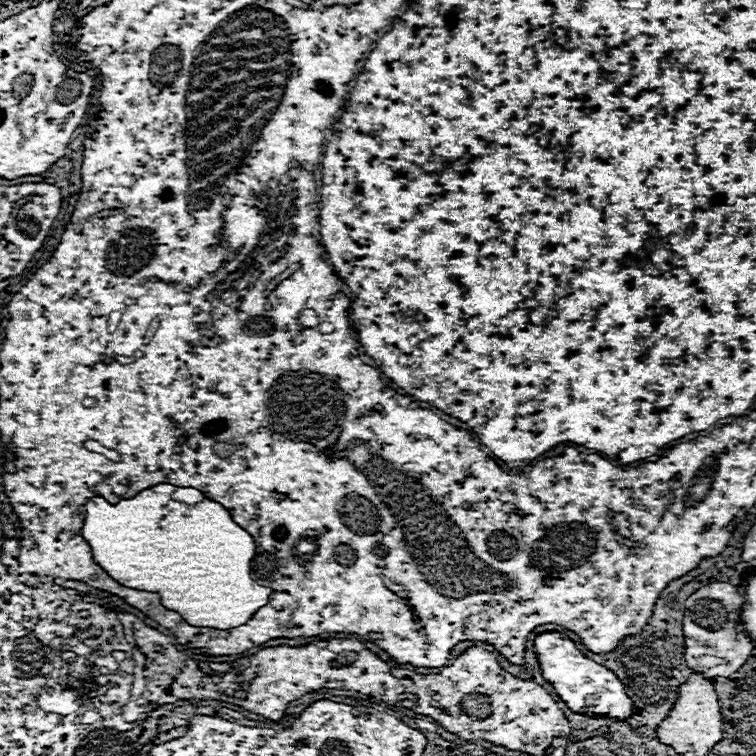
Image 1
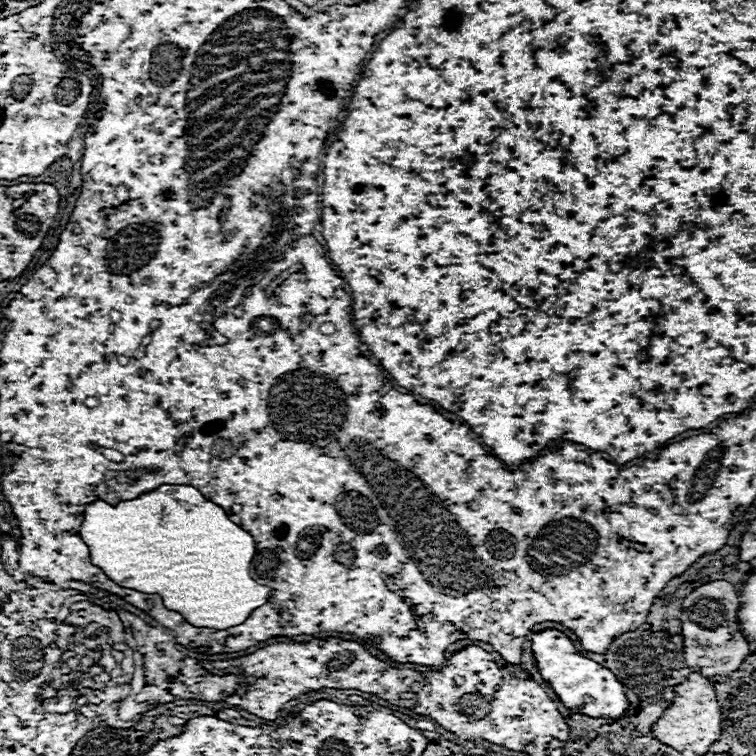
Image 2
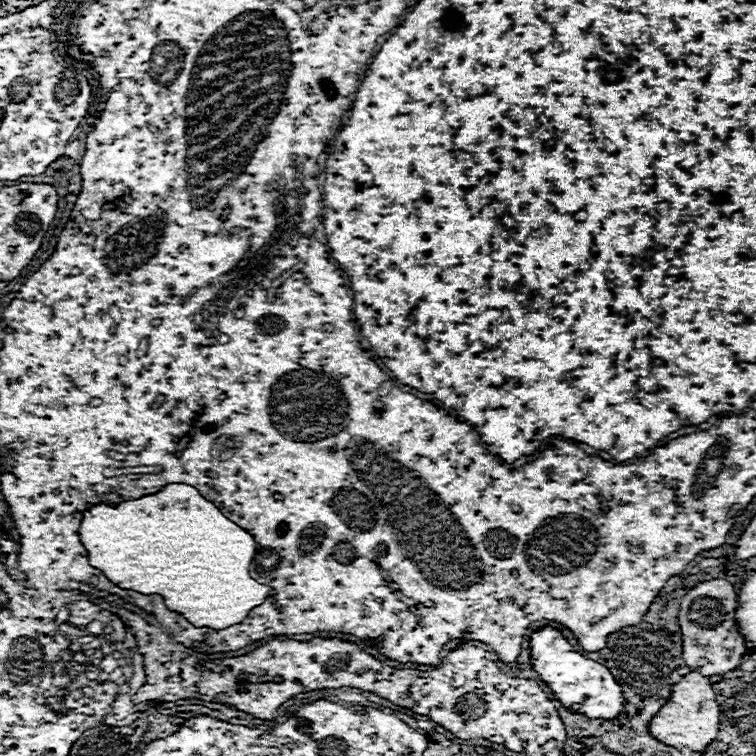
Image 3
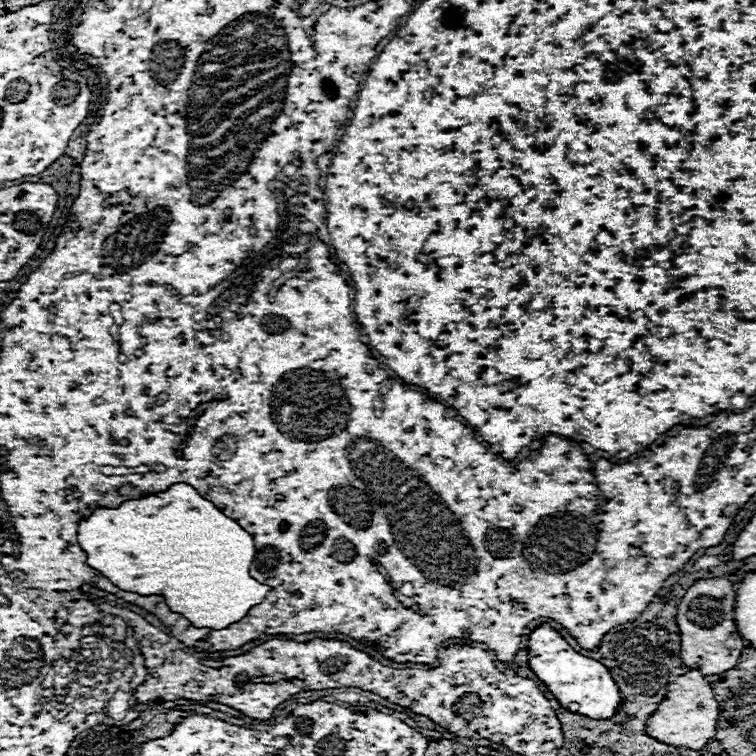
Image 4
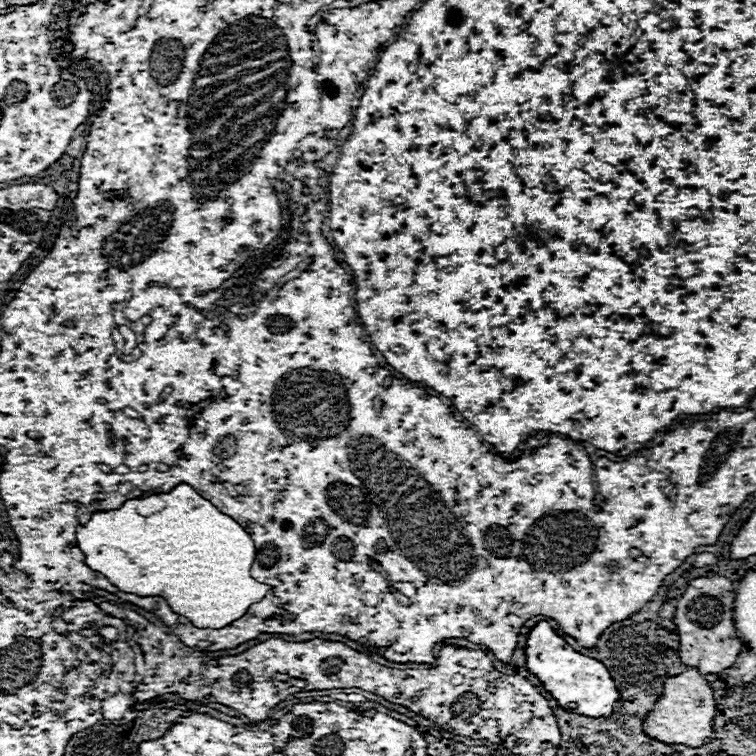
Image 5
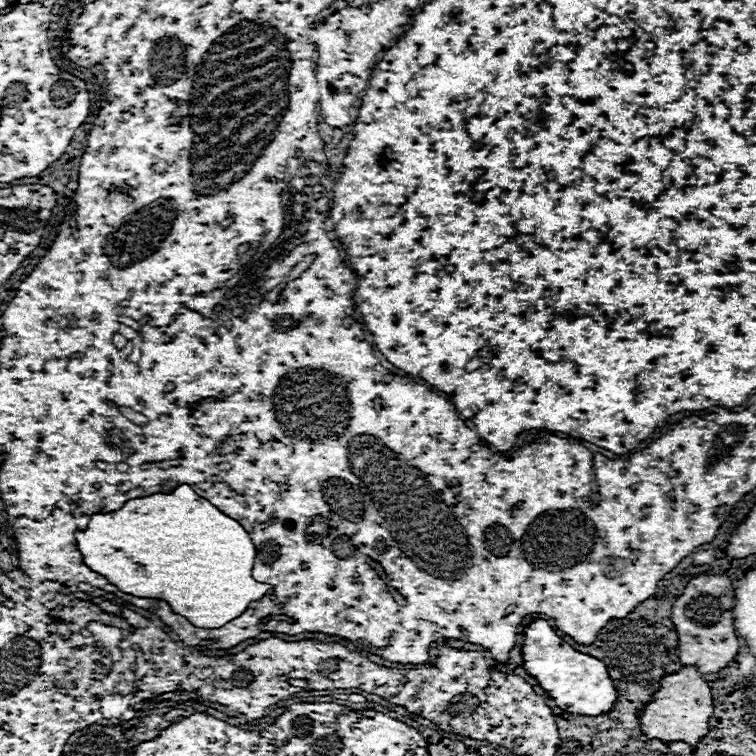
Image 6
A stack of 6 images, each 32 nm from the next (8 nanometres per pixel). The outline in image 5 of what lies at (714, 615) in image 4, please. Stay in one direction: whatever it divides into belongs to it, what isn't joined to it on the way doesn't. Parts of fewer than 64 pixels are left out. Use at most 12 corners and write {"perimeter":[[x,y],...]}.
{"perimeter":[[694,578],[674,624],[682,664],[718,674],[736,662],[734,588]]}

